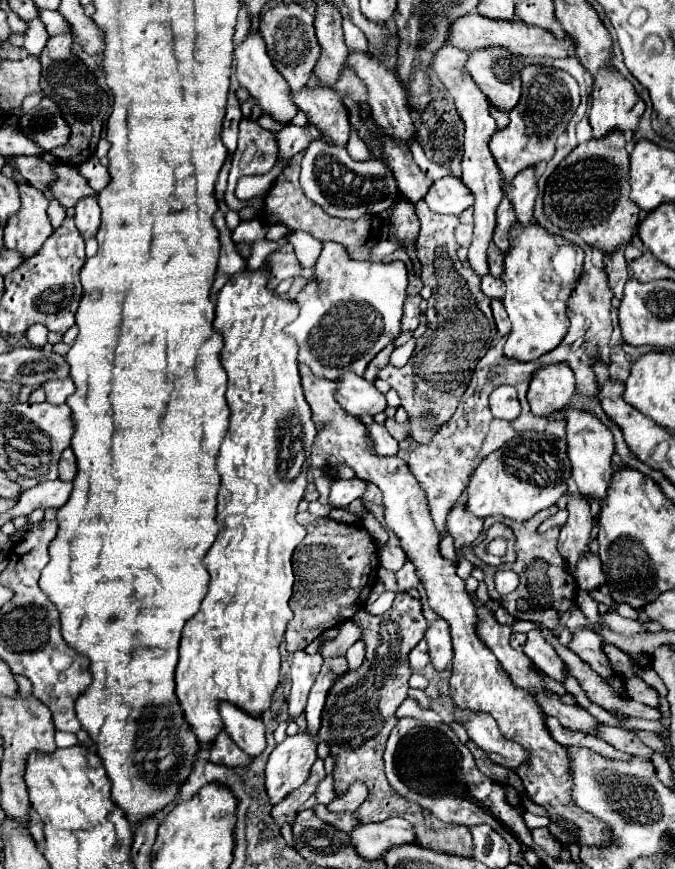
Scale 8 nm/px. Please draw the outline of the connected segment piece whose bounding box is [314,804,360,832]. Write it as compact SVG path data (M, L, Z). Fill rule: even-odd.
M318 804L318 806L314 808L314 812L316 812L318 818L322 818L324 822L332 824L334 828L338 828L338 830L342 830L342 832L352 832L352 828L356 828L356 826L360 824L358 818L356 818L356 814L352 814L352 812L334 814L334 812L330 812L326 806L322 806L322 804Z

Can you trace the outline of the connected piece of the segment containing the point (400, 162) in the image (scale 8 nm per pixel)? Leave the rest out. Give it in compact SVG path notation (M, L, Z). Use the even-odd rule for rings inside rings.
M384 136L384 158L394 170L394 178L398 182L400 192L412 204L422 200L428 188L434 184L434 180L424 176L424 172L418 168L418 164L412 158L412 152L404 148L404 144L396 144L392 142L392 138Z

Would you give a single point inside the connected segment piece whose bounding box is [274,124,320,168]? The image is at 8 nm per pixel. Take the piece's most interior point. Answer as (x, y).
(291, 140)

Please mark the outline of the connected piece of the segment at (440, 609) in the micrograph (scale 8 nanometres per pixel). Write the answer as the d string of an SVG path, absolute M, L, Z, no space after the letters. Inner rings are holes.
M300 364L300 378L302 378L302 390L304 398L312 408L312 420L316 424L316 440L312 446L312 468L322 468L326 472L332 472L340 462L354 468L356 476L366 482L374 482L384 496L384 520L388 528L400 538L400 546L406 552L408 560L416 566L416 574L420 576L420 582L428 594L430 608L448 622L452 644L454 644L454 662L452 662L452 676L450 676L450 696L452 704L460 710L470 712L486 712L490 714L504 736L508 740L516 740L518 744L524 744L528 752L532 754L532 760L528 762L528 768L522 768L518 776L524 782L528 798L532 798L536 804L544 806L550 824L548 830L564 844L576 844L576 846L610 846L612 834L606 822L598 820L590 812L578 808L572 802L572 772L570 772L570 752L556 744L546 728L546 716L542 708L532 700L532 696L524 696L520 688L508 680L508 674L504 668L500 668L500 662L496 656L488 650L488 646L480 640L476 626L478 626L478 614L474 608L472 598L466 592L466 584L456 574L456 566L450 560L444 560L440 554L440 532L432 524L432 518L428 516L426 496L418 488L416 478L408 472L408 464L394 456L394 458L380 458L374 454L370 440L366 438L366 426L354 418L348 416L340 404L334 400L336 382L318 378L310 372L306 364Z

